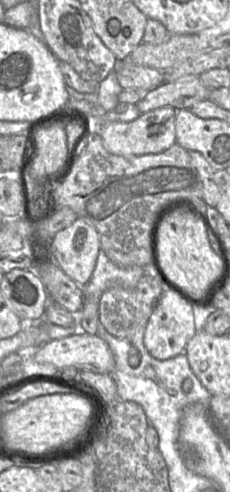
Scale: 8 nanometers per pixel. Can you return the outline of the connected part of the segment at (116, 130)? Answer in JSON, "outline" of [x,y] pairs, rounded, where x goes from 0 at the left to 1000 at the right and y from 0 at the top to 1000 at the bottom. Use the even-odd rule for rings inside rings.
{"outline":[[[700,217],[609,232],[570,248],[457,246],[426,258],[457,303],[496,315],[613,317],[683,313],[735,303],[765,291],[761,242],[770,224]]]}

